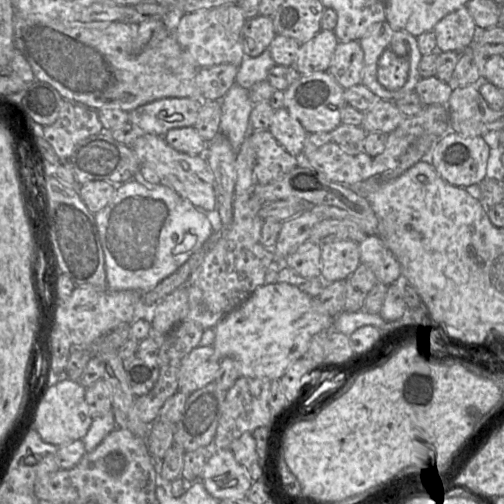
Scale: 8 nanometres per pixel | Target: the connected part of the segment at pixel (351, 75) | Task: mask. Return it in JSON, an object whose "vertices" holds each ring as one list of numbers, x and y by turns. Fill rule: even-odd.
{"vertices":[[357,40,339,42,327,70,341,87,347,89,361,83,364,54]]}

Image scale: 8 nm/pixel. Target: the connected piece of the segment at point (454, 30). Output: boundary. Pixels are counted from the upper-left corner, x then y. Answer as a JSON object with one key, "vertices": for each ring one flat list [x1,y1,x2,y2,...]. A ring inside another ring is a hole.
{"vertices":[[466,6,443,17,432,30,438,51,463,52,471,46,477,26]]}

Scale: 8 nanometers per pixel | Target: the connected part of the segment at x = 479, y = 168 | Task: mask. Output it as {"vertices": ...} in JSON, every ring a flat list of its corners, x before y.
{"vertices":[[450,131,440,138,423,161,430,163,449,184,476,189,486,179,490,150,491,147,482,137,466,137]]}

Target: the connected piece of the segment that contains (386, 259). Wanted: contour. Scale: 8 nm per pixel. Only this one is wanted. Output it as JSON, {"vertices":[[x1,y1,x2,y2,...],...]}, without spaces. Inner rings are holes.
{"vertices":[[367,235,359,242,360,261,374,273,377,281,390,285,401,276,401,266,378,235]]}

